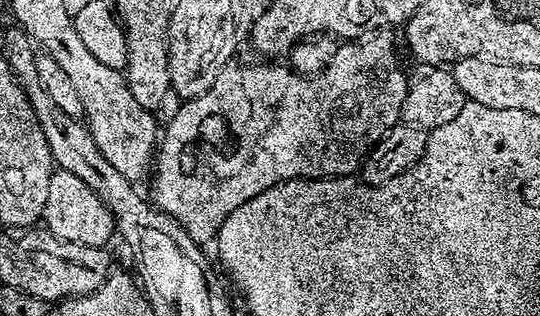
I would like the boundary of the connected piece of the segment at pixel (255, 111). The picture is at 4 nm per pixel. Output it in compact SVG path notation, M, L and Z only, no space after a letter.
M389 30L376 31L366 35L362 39L350 39L348 42L338 43L335 56L321 71L313 75L304 75L281 62L261 62L265 64L237 64L230 62L219 70L215 82L203 94L184 101L180 105L178 113L164 125L156 145L155 159L152 161L151 179L153 178L153 196L151 200L157 208L165 212L171 218L177 220L179 226L195 241L212 241L217 232L223 226L223 222L243 202L251 202L263 190L267 190L276 184L282 184L285 180L320 180L322 178L349 178L361 167L361 161L365 159L367 150L382 140L397 124L402 123L401 111L405 105L407 92L411 85L411 76L405 73L401 60L397 57L397 44L393 41L393 32Z

